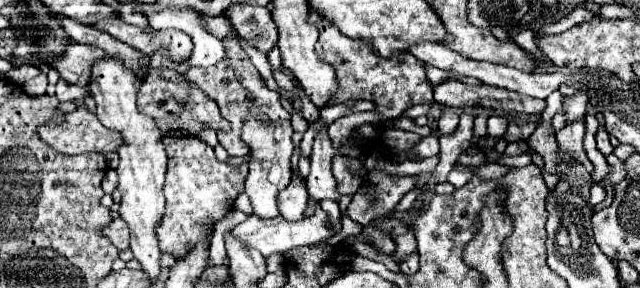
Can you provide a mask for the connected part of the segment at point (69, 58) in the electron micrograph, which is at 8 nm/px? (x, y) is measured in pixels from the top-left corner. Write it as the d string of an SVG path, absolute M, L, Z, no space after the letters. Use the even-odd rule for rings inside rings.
M71 43L67 45L65 55L59 59L53 59L51 63L67 83L87 87L91 81L91 65L99 61L99 57L107 57L103 49L81 45L81 43Z

